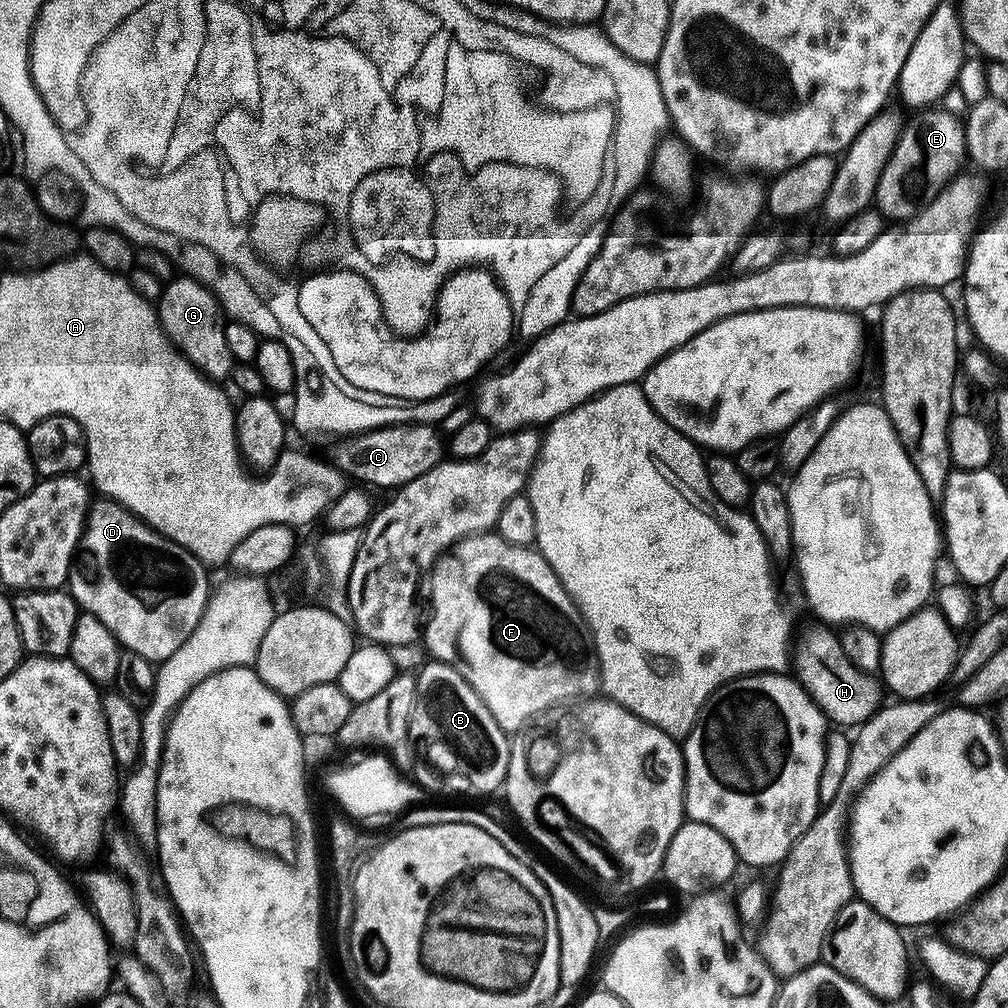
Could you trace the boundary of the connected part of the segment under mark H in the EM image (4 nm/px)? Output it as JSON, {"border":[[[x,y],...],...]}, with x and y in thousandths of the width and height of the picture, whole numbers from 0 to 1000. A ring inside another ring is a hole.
{"border":[[[824,622],[802,623],[788,639],[789,674],[801,685],[802,690],[813,700],[814,706],[826,719],[845,718],[852,720],[865,711],[875,701],[879,690],[874,676],[864,667],[857,667],[835,645],[832,630]],[[874,683],[874,684],[873,684]],[[874,693],[874,694],[873,694]]]}

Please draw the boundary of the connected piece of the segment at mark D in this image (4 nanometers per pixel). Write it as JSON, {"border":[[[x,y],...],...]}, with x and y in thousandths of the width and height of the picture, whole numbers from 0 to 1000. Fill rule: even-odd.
{"border":[[[106,494],[96,497],[85,509],[81,547],[74,553],[71,566],[67,569],[69,590],[86,610],[105,620],[128,648],[150,657],[169,653],[169,649],[188,633],[192,621],[196,621],[200,613],[208,590],[207,564],[188,546],[161,531],[143,516],[138,516],[129,505]]]}

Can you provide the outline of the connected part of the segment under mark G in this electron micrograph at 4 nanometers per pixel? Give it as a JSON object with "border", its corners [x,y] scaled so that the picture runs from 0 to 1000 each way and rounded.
{"border":[[[183,272],[163,282],[163,290],[157,299],[157,316],[167,334],[168,341],[182,351],[198,372],[211,379],[222,379],[229,374],[232,358],[228,343],[224,343],[222,323],[224,314],[210,291],[210,287]]]}

